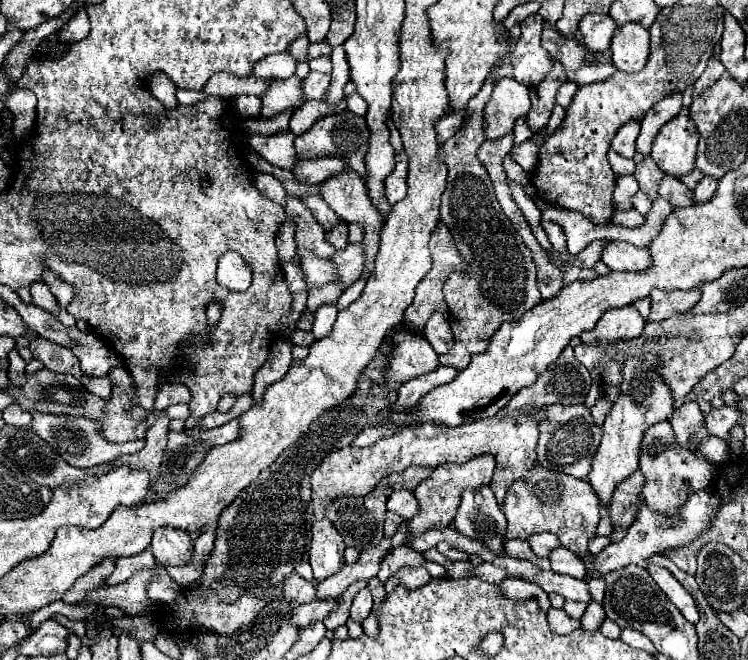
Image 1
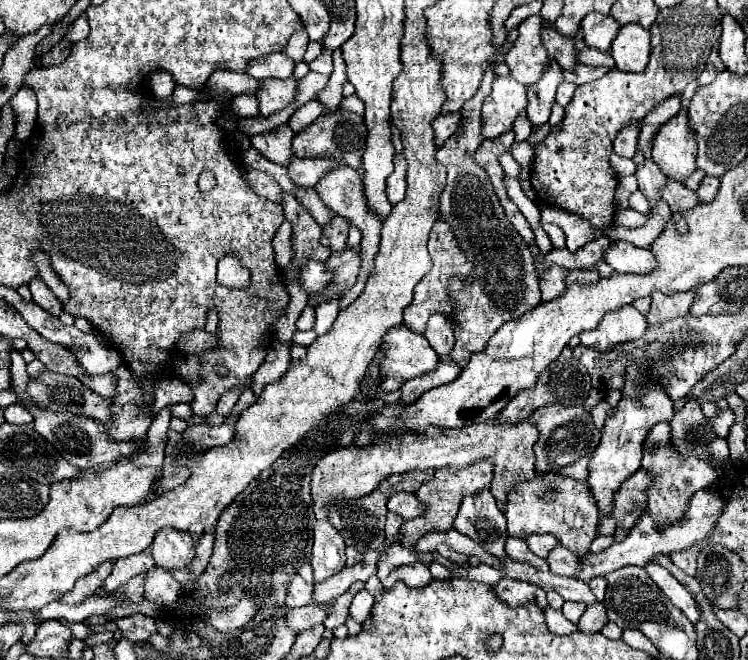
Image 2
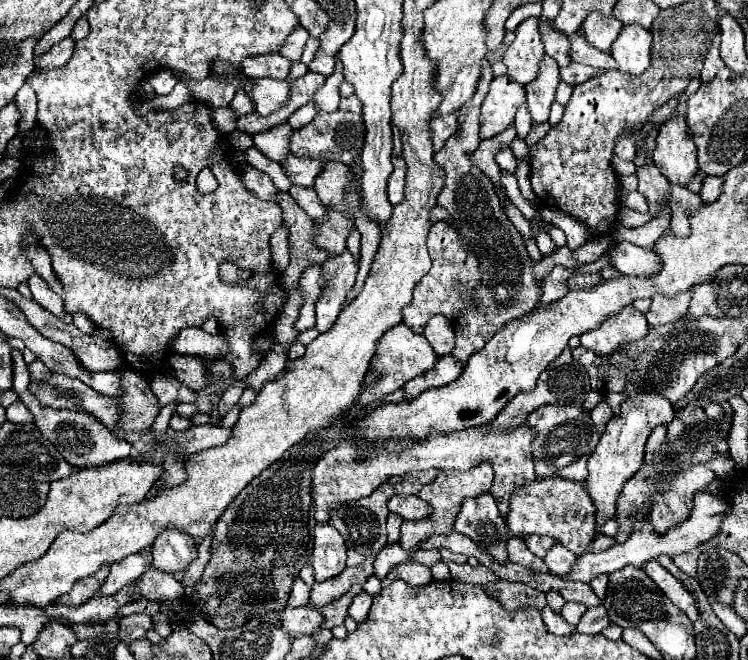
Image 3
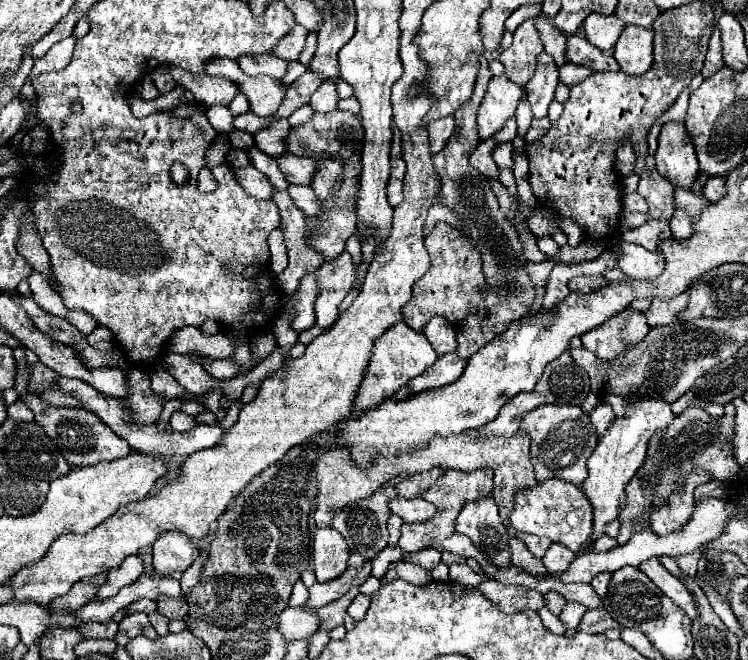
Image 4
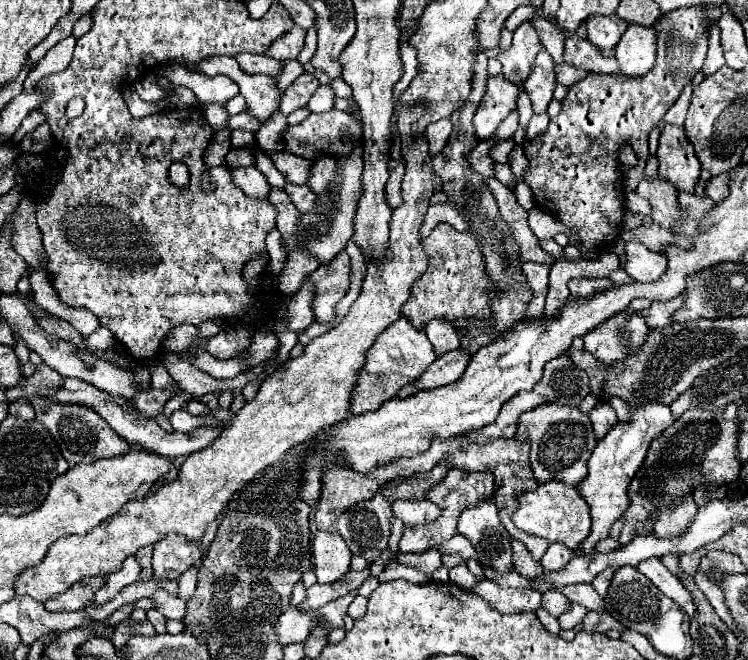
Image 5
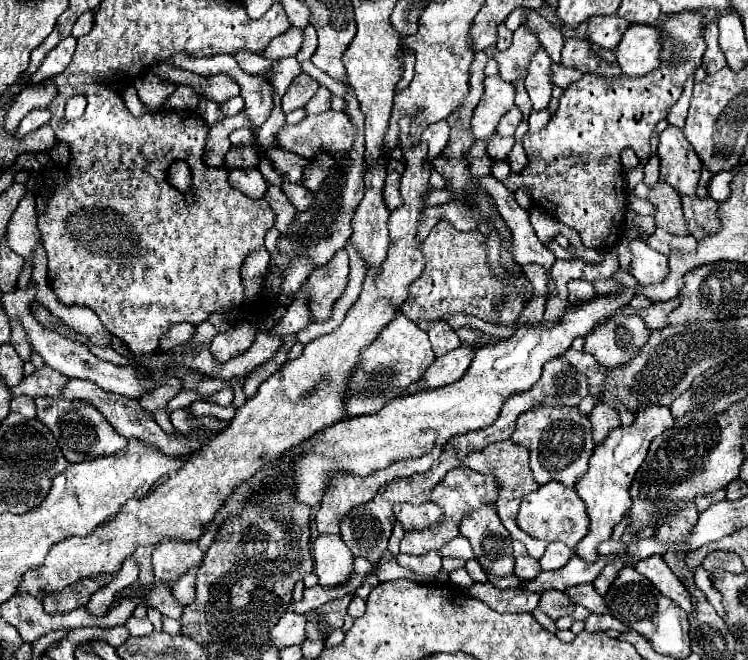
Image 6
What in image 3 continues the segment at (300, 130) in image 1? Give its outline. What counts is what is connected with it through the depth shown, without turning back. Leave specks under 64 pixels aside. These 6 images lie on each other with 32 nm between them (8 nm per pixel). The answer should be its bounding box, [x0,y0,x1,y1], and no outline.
[288,102,320,130]

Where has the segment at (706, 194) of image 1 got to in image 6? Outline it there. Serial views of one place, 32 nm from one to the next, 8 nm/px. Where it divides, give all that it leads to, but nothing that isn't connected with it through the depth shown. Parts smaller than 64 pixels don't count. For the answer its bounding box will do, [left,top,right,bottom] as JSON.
[708,172,732,202]

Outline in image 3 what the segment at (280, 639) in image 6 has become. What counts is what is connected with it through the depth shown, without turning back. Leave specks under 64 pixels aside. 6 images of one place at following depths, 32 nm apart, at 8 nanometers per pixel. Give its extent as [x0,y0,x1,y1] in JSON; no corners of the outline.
[282,606,324,636]

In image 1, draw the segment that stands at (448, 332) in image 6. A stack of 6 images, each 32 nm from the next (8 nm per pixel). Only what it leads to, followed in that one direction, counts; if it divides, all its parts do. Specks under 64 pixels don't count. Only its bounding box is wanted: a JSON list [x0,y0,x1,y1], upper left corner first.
[424,312,452,354]

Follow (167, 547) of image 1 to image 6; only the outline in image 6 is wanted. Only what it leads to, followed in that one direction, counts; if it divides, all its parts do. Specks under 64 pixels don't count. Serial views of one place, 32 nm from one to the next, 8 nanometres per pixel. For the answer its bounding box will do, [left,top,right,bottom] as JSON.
[152,540,204,582]

